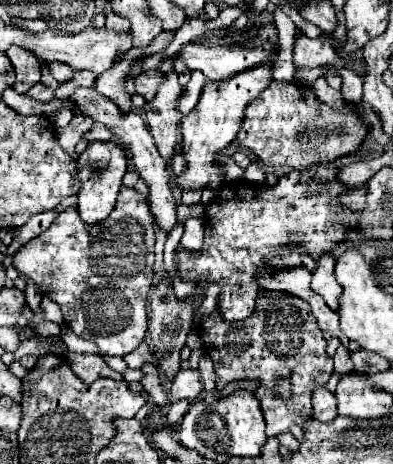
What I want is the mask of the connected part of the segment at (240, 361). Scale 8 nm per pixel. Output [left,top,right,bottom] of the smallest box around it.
[199,290,333,436]

